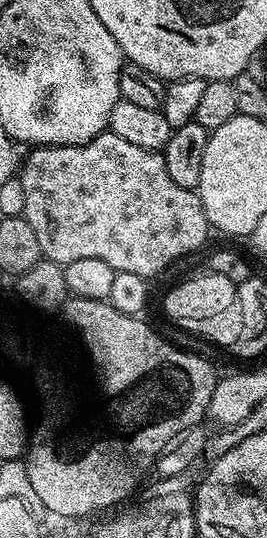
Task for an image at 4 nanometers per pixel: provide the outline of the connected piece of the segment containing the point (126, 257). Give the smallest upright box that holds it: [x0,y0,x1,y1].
[18,130,210,280]

